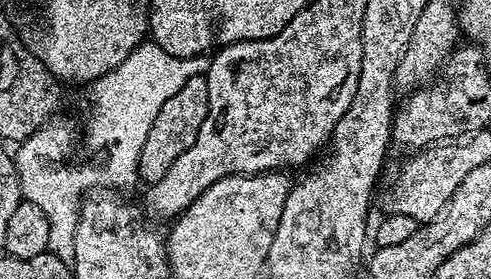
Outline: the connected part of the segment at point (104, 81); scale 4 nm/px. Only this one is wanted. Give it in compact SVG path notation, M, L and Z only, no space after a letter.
M143 42L126 55L124 62L116 64L111 72L106 72L93 81L91 88L94 89L90 96L94 99L94 105L91 106L86 120L51 119L43 128L17 145L16 163L18 177L22 182L22 195L25 199L36 202L36 206L40 206L40 210L44 210L48 217L49 251L55 252L61 260L73 261L78 215L82 210L84 197L95 190L122 190L118 188L126 188L133 180L139 179L138 159L142 143L148 138L152 126L160 119L164 102L168 102L168 98L172 98L172 94L176 94L176 90L180 90L180 86L184 86L188 78L205 76L208 69L209 55L178 60L156 42Z

